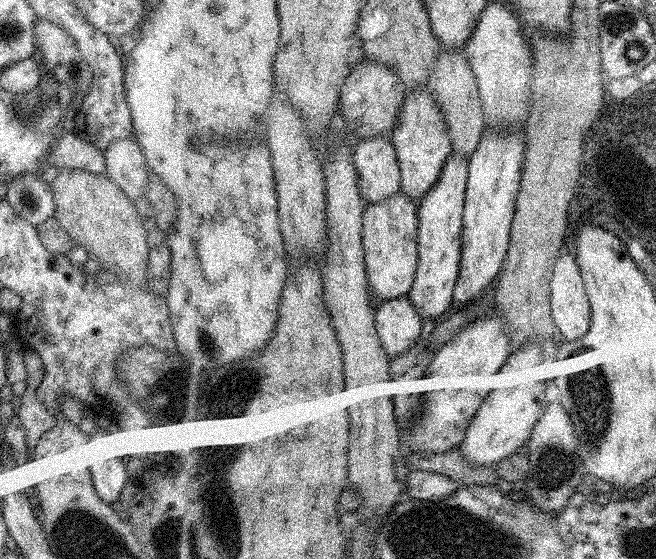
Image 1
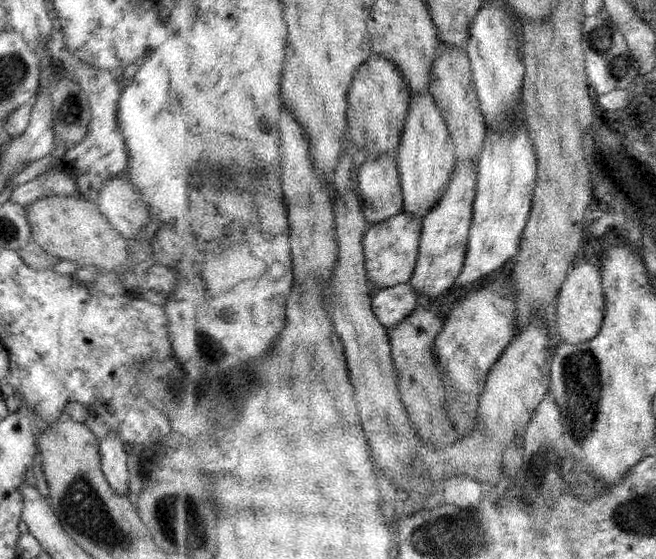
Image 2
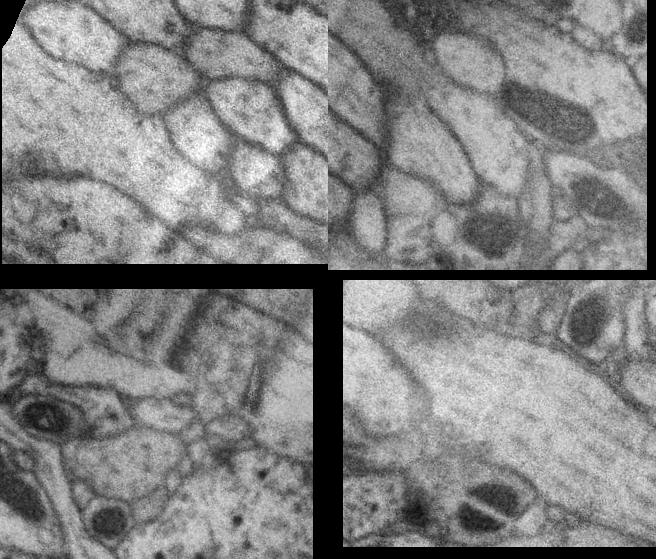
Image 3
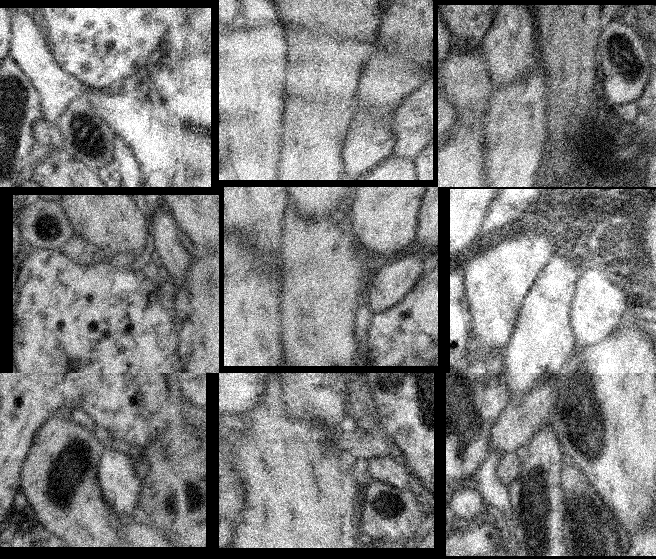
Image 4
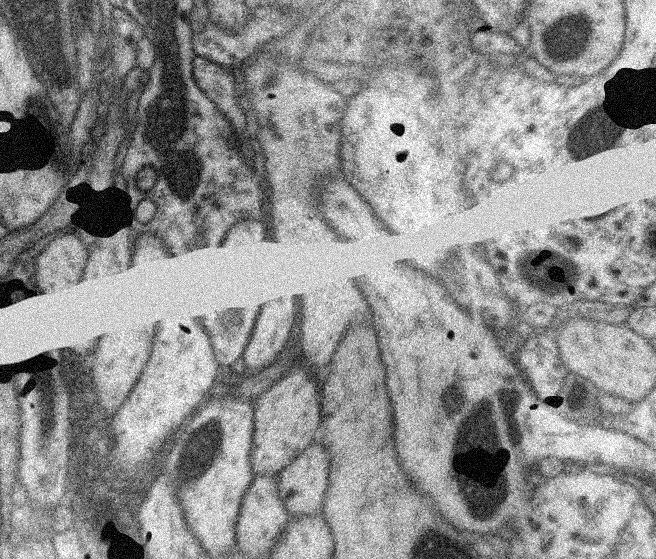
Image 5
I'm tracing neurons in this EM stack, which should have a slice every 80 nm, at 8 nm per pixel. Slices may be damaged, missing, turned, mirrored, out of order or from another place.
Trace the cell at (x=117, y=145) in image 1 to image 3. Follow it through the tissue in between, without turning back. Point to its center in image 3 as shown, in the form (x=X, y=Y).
(x=163, y=415)

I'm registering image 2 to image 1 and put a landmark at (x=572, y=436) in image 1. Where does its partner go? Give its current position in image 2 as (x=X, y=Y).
(x=563, y=420)

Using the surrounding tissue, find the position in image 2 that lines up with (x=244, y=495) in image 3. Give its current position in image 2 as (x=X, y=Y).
(x=110, y=323)

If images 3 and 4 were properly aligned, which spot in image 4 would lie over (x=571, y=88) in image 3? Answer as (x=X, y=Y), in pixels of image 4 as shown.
(x=617, y=401)

